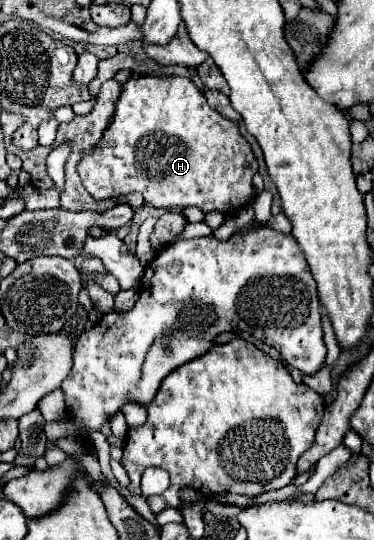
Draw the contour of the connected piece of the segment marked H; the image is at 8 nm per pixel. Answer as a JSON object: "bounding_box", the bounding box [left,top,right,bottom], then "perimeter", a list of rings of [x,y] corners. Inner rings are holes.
{"bounding_box":[77,77,257,215],"perimeter":[[[131,77],[119,95],[113,119],[95,149],[81,153],[77,173],[93,199],[111,199],[117,195],[141,193],[147,203],[163,209],[199,207],[201,211],[219,211],[223,215],[239,213],[253,201],[253,175],[257,161],[249,141],[239,133],[237,123],[221,117],[209,107],[203,93],[189,77]]]}

